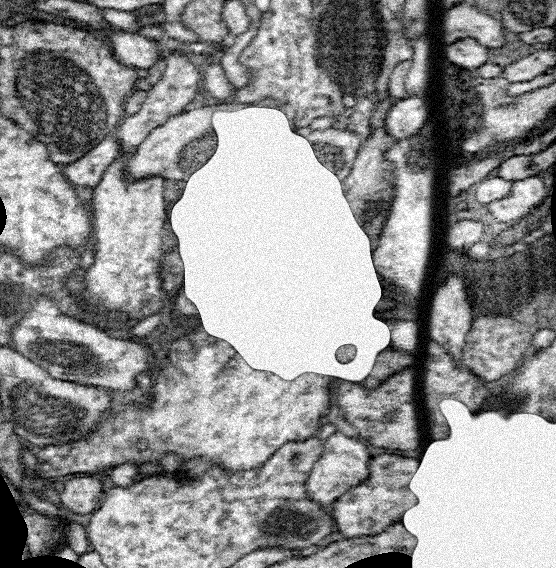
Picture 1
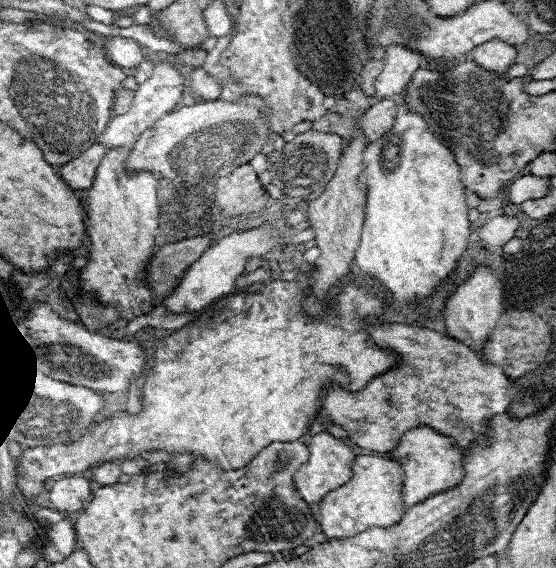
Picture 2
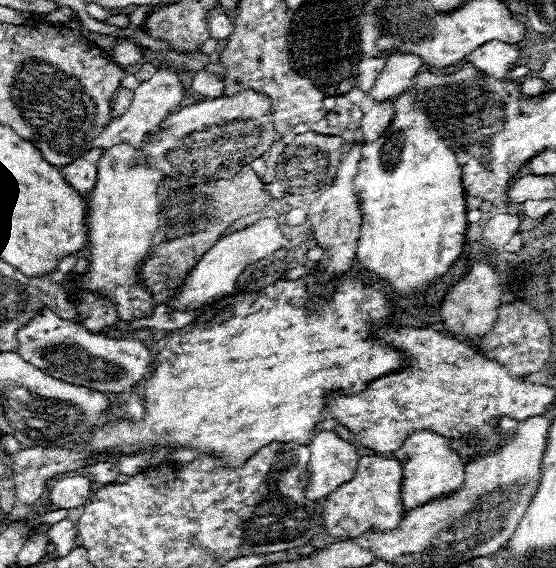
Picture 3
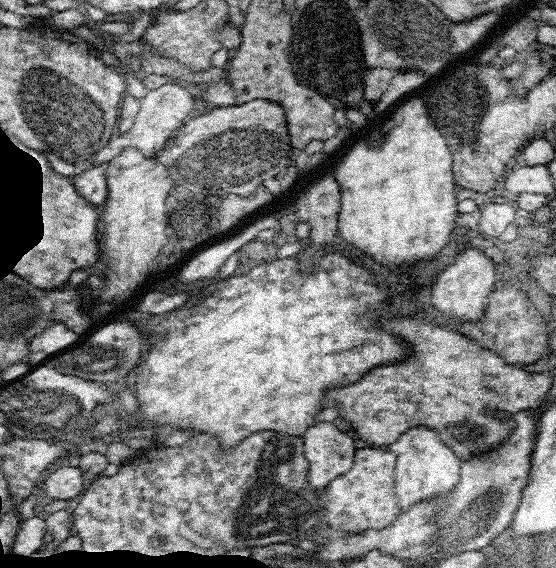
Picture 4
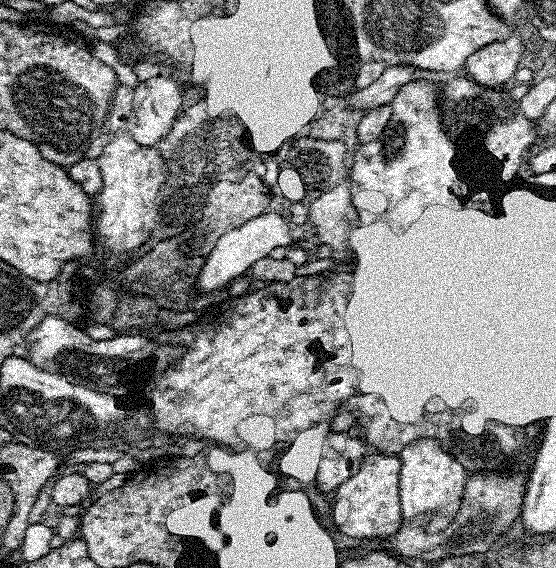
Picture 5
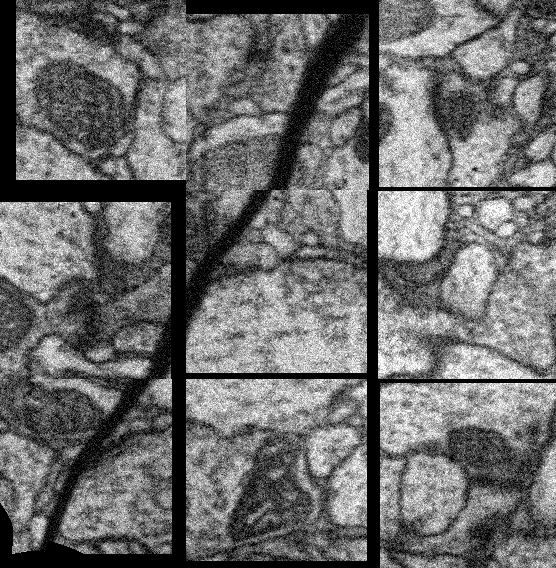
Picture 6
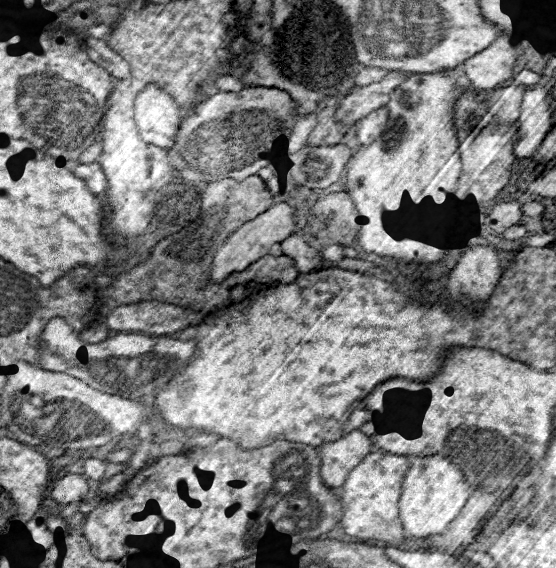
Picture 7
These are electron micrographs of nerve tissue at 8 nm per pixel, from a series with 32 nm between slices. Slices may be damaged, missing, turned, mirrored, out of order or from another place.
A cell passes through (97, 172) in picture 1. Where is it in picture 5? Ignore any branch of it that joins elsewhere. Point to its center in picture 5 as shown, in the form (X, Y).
(86, 172)

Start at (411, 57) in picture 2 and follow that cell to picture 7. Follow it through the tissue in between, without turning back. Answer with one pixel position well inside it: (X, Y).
(361, 101)

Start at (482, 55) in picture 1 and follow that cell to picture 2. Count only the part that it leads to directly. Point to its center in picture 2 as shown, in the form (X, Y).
(497, 57)

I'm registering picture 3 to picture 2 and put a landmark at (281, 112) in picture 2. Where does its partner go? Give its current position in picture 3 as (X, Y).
(281, 112)

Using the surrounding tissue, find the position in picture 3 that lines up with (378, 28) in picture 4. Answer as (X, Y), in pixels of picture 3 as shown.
(373, 22)

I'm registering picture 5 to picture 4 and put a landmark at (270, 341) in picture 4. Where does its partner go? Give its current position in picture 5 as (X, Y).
(282, 356)

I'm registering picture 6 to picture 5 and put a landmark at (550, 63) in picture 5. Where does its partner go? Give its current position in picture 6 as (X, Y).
(545, 54)

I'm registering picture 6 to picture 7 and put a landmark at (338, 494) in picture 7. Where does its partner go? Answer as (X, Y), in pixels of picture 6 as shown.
(327, 483)

